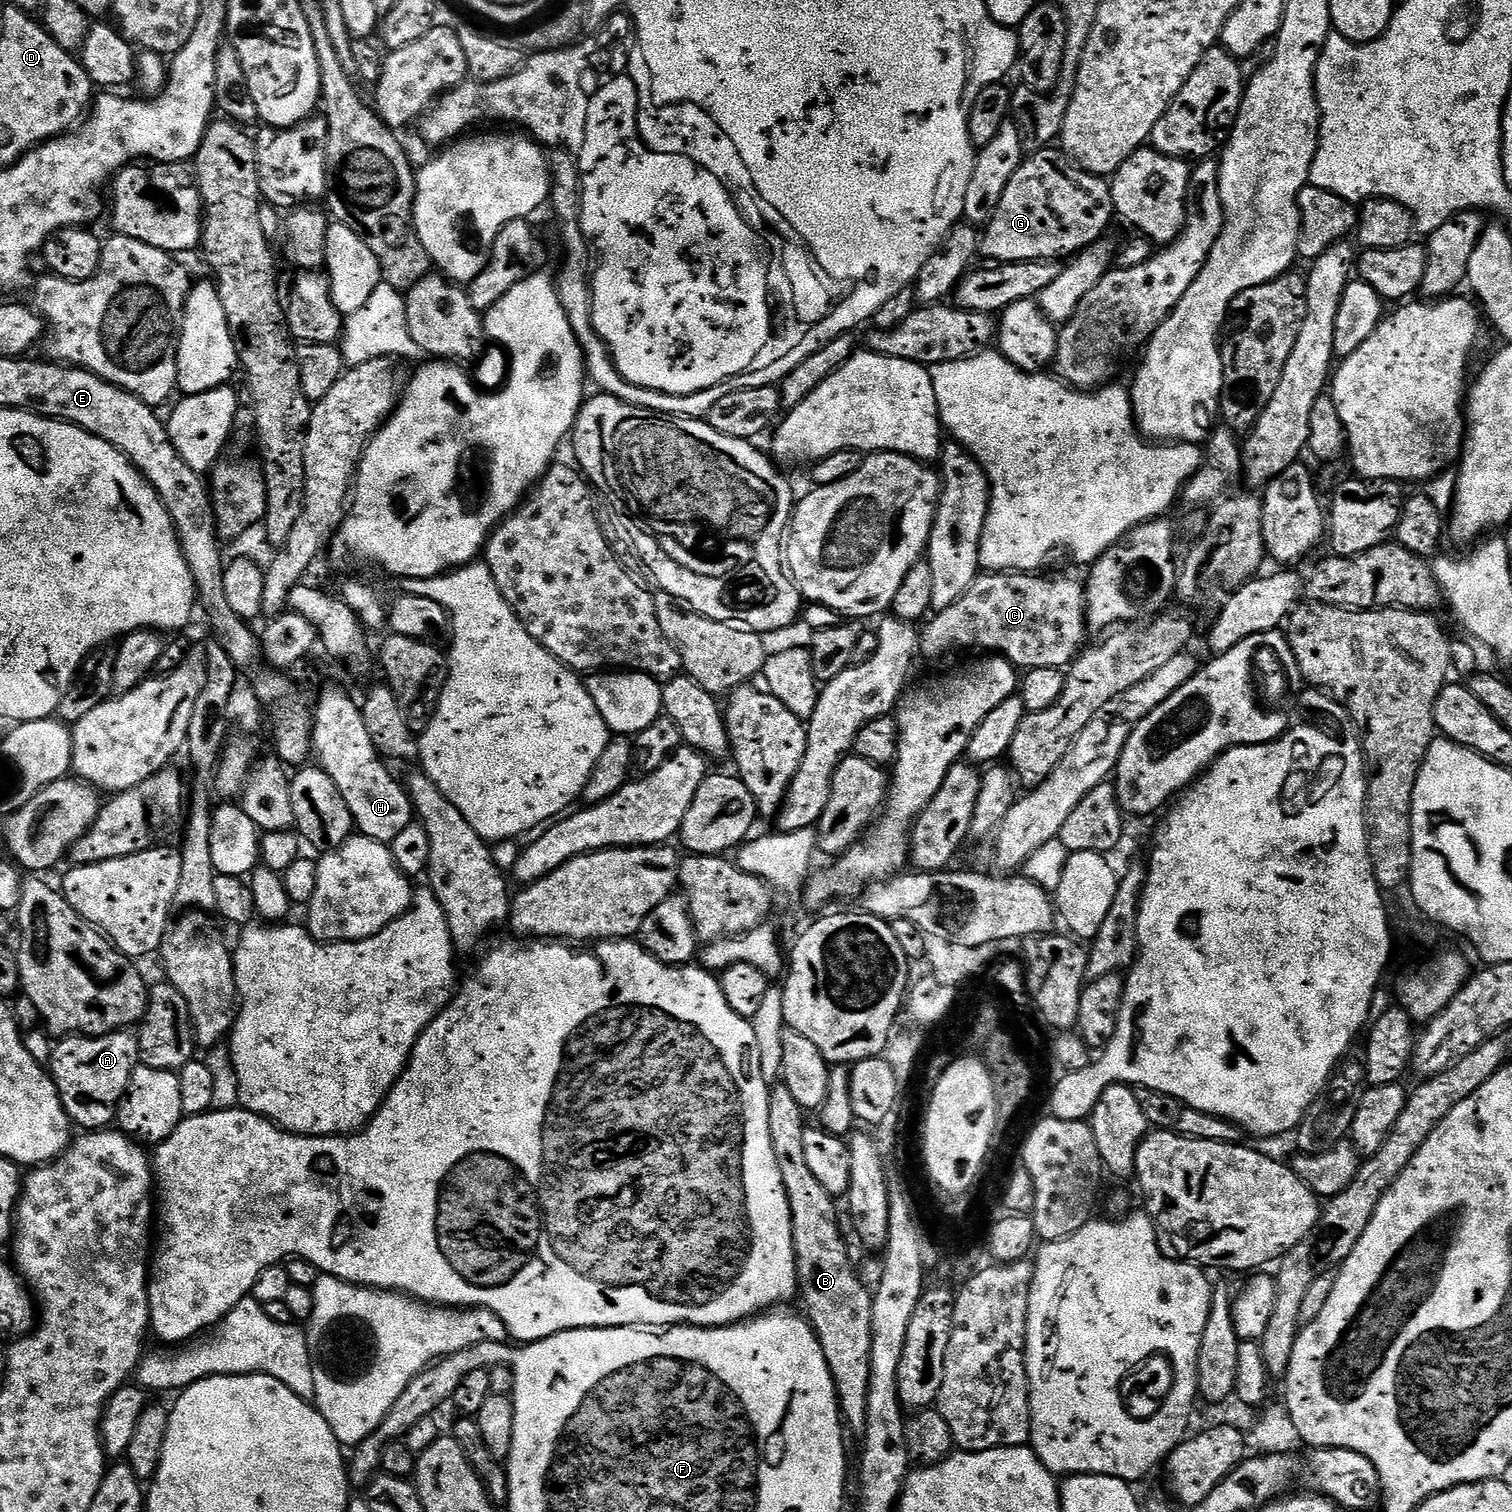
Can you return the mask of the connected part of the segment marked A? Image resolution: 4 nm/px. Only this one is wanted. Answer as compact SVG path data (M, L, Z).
M135 1031L63 1037L53 1047L50 1075L69 1121L80 1130L107 1129L111 1125L108 1123L117 1119L120 1103L128 1093L130 1078L140 1063L140 1038Z

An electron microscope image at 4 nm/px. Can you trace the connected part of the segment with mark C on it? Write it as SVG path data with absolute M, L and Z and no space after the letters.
M984 572L977 576L954 606L946 606L946 610L935 613L923 625L919 655L940 660L963 648L977 648L980 654L1006 657L1020 670L1067 669L1086 644L1086 588L1081 581L1079 584L1068 576L1040 575L1044 574Z

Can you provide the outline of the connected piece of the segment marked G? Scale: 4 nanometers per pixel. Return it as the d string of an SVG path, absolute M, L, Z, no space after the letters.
M1059 147L1041 148L1039 152L1031 153L1018 170L1014 170L992 217L983 225L979 255L988 259L985 261L997 265L1031 260L1060 262L1095 244L1107 233L1104 231L1111 226L1112 220L1114 221L1114 209L1111 183L1105 177L1085 172Z

